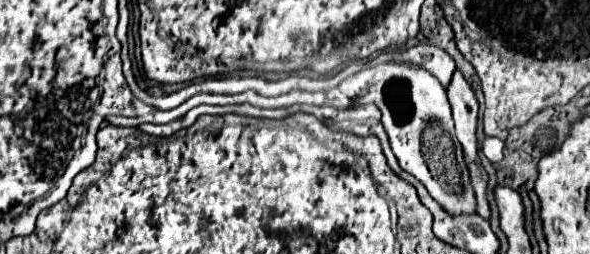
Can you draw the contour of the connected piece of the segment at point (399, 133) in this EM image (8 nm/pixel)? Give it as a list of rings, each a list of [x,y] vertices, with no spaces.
[[[386,63],[372,69],[364,69],[348,77],[328,93],[292,91],[280,97],[262,97],[254,91],[246,91],[240,95],[200,93],[190,97],[186,103],[178,105],[176,109],[170,109],[170,121],[186,115],[196,105],[232,105],[232,103],[250,103],[262,109],[282,109],[296,103],[350,109],[350,107],[374,103],[382,111],[382,125],[390,137],[390,147],[400,167],[410,175],[414,175],[428,189],[428,193],[444,207],[448,215],[476,213],[476,195],[470,181],[470,171],[466,171],[466,165],[456,163],[454,121],[452,121],[450,103],[446,99],[446,89],[428,71],[422,71],[406,63]]]

